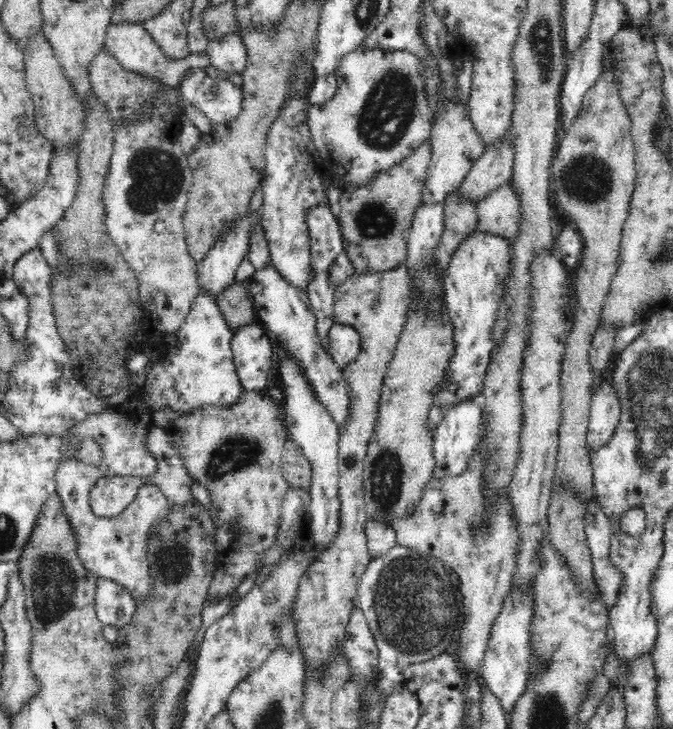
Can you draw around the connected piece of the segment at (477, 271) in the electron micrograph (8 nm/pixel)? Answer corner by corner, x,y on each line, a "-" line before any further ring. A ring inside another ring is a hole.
474,230
453,252
444,279
444,303
454,327
454,354
444,374
444,384
434,396
432,406
450,408
464,399
481,398
484,379
494,348
492,330
504,294
504,280
511,272
512,246
508,239

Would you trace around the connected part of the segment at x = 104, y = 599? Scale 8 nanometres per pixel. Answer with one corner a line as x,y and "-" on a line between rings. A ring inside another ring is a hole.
100,578
96,583
95,597
96,615
103,626
120,629
132,622
138,604
125,588
113,580

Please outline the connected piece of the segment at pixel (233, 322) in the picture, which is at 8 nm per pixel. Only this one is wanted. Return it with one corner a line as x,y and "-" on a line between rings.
234,281
218,296
217,303
228,325
234,332
240,325
254,323
256,312
249,292
244,284

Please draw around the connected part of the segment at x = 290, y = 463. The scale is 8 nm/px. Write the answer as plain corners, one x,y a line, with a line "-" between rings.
288,439
284,446
282,472
288,485
302,488
306,491
311,489
312,470
310,462
300,450
300,447

